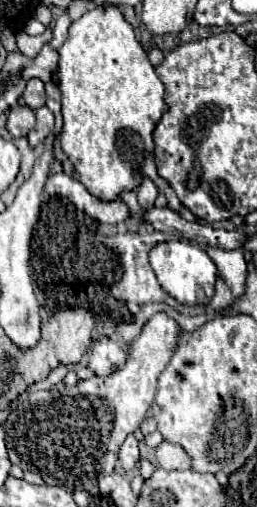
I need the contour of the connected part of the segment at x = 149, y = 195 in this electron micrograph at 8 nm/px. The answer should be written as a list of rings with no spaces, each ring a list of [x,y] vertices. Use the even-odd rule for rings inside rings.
[[[143,179],[143,183],[137,189],[137,199],[139,199],[139,205],[143,207],[143,211],[147,211],[147,209],[153,207],[157,195],[159,195],[159,191],[157,191],[155,183],[149,181],[149,179]]]

